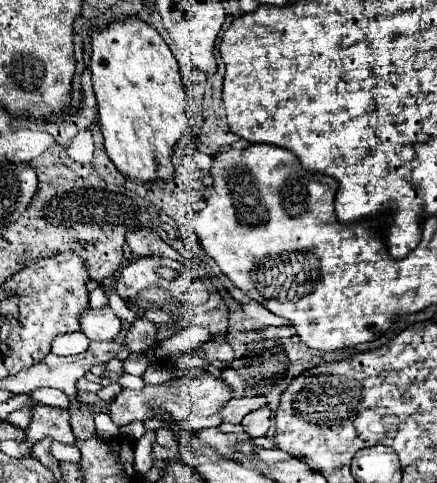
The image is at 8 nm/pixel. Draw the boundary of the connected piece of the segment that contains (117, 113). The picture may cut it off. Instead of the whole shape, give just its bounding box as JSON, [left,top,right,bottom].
[91,17,187,181]

